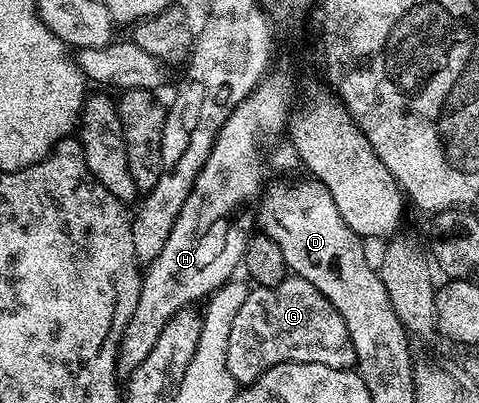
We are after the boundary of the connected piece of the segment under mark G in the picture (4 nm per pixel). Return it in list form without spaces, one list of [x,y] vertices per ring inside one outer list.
[[[296,275],[286,276],[285,281],[273,289],[250,288],[243,299],[243,307],[239,307],[235,314],[231,335],[227,338],[227,371],[231,371],[234,382],[241,387],[250,385],[279,363],[319,363],[323,367],[345,371],[356,359],[343,315],[339,315],[337,308],[318,289],[311,287],[311,283]]]

